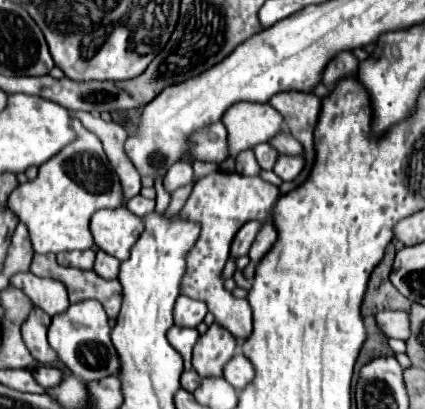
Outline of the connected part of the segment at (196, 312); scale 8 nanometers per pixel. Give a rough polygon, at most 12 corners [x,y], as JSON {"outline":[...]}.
{"outline":[[178,296],[174,324],[196,328],[208,308],[204,302]]}

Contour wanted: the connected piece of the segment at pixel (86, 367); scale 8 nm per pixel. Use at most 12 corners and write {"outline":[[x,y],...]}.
{"outline":[[98,300],[52,316],[48,342],[84,382],[118,374]]}

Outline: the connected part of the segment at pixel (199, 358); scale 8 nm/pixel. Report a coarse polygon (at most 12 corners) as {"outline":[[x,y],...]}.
{"outline":[[214,322],[196,342],[192,366],[220,376],[234,336]]}

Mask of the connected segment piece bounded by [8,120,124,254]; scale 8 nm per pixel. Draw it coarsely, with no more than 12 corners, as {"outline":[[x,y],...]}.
{"outline":[[76,140],[8,208],[38,254],[92,248],[98,208],[124,204],[102,142]]}

